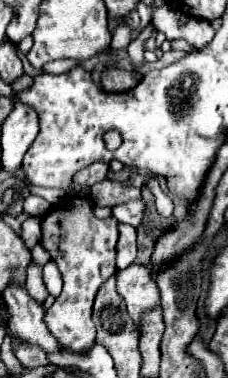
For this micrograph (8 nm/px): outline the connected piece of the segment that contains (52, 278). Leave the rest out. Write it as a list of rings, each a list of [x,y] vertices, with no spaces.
[[[48,261],[44,265],[44,283],[46,283],[50,295],[54,295],[54,297],[60,295],[60,291],[62,291],[62,277],[60,277],[58,267],[52,261]]]

